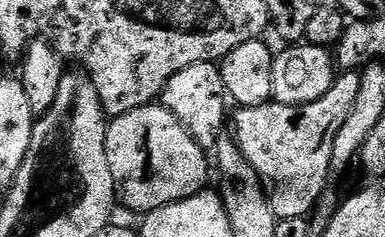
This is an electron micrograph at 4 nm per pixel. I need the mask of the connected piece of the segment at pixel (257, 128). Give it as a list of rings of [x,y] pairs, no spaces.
[[[346,71],[335,80],[331,90],[323,98],[316,99],[307,105],[288,106],[267,103],[260,107],[239,108],[238,114],[232,117],[232,136],[238,142],[240,151],[252,163],[254,170],[268,186],[270,206],[274,216],[279,219],[296,219],[306,217],[315,212],[316,206],[327,192],[326,180],[332,174],[332,151],[336,143],[336,135],[340,135],[340,127],[348,119],[352,107],[356,103],[356,95],[360,92],[360,76],[357,72]]]

